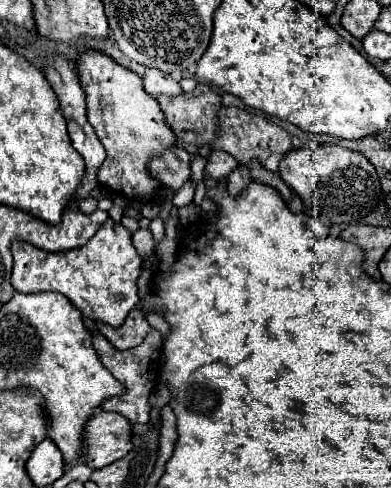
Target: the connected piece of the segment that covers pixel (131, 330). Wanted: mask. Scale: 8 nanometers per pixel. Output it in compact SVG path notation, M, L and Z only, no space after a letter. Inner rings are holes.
M133 309L127 315L125 323L121 327L117 327L117 329L109 327L107 323L97 323L97 327L99 327L99 333L105 335L109 339L109 343L119 351L137 347L151 329L147 319L145 319L145 313L141 309Z

